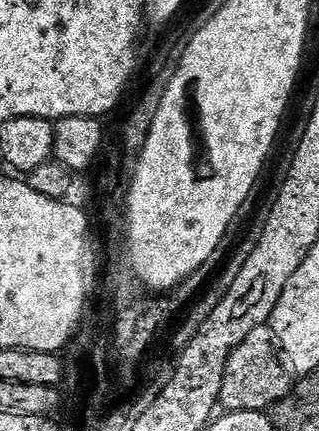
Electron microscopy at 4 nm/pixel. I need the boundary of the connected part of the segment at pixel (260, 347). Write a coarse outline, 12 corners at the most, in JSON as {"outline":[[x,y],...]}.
{"outline":[[270,323],[225,366],[219,403],[266,413],[293,387]]}

